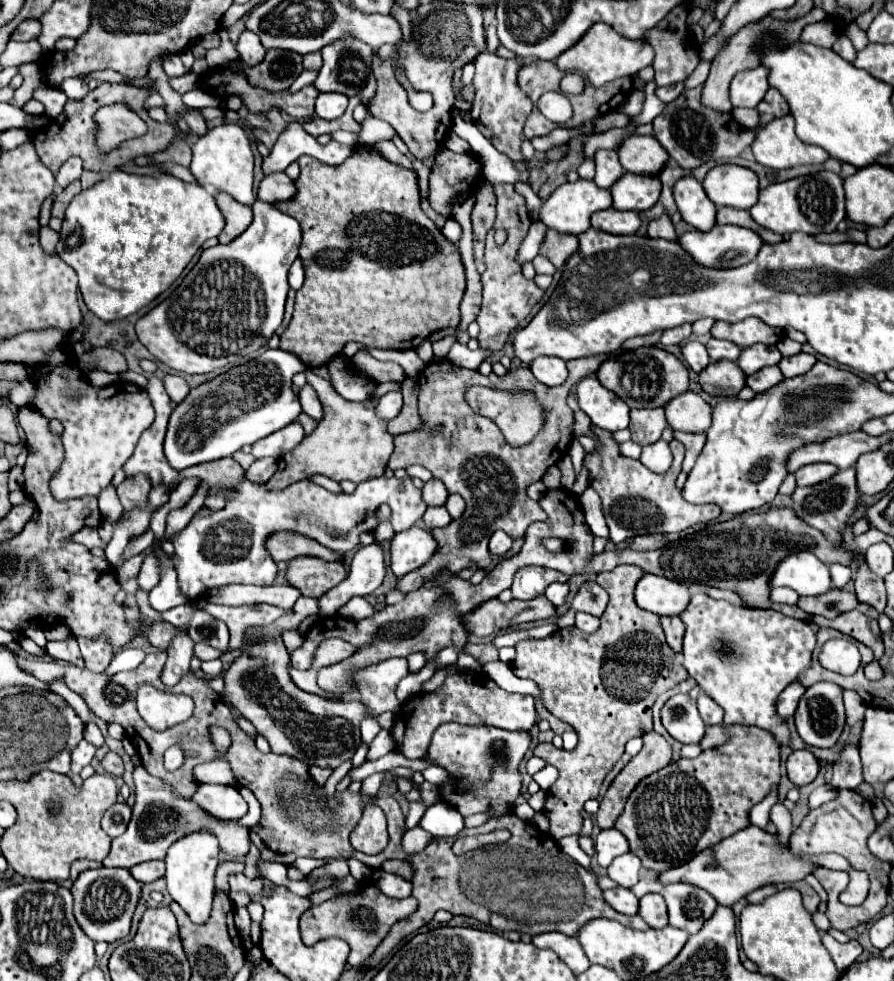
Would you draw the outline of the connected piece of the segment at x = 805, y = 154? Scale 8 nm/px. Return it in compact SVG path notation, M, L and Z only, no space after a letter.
M790 114L758 128L750 148L758 164L774 170L800 164L822 164L830 158L820 146L810 146L796 138L794 118Z

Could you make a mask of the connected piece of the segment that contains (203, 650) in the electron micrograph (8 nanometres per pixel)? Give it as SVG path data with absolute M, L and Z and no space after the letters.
M200 642L200 644L196 644L194 654L196 654L202 662L204 662L204 660L214 660L214 658L220 658L224 652L222 652L222 650L216 650L216 648L212 648L212 646L204 644L204 642Z

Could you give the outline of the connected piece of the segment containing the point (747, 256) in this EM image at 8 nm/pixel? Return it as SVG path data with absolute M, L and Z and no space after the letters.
M718 224L710 232L690 230L678 242L682 244L682 248L686 252L690 252L690 256L698 264L708 266L708 268L736 268L736 266L748 264L750 260L756 258L760 246L764 244L762 238L756 232L748 230L748 228L742 228L742 226L718 226Z

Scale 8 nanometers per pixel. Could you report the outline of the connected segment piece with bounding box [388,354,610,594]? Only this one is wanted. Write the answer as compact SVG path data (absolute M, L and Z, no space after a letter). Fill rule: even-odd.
M602 354L602 356L588 356L566 362L568 378L564 384L554 388L546 388L544 384L536 382L536 378L528 368L518 368L514 372L508 372L506 376L496 376L494 372L490 376L482 376L478 370L466 370L446 360L434 360L426 364L426 368L416 378L420 386L418 412L424 422L424 428L420 432L400 434L394 438L394 454L388 462L388 468L396 470L396 468L408 468L412 464L420 464L428 468L432 476L440 478L450 492L456 492L466 500L466 512L458 520L452 520L446 528L432 530L432 536L438 542L432 560L428 560L422 568L402 576L396 584L396 590L400 590L402 594L418 590L442 566L448 566L452 574L460 574L462 570L470 568L470 564L476 564L478 568L488 568L492 564L488 552L488 540L494 528L496 530L504 528L506 532L512 534L516 532L524 534L532 522L546 521L546 514L540 508L540 504L526 496L526 486L538 482L550 466L554 466L558 460L562 460L562 456L566 456L564 452L568 452L572 440L570 426L574 424L572 410L566 404L566 396L570 394L574 384L594 374L598 366L608 358L610 356ZM474 384L494 390L526 388L538 392L538 404L546 408L546 424L526 446L518 446L518 448L510 446L504 440L500 428L490 418L472 412L472 408L464 400L464 390ZM434 426L442 426L442 428L434 432Z

